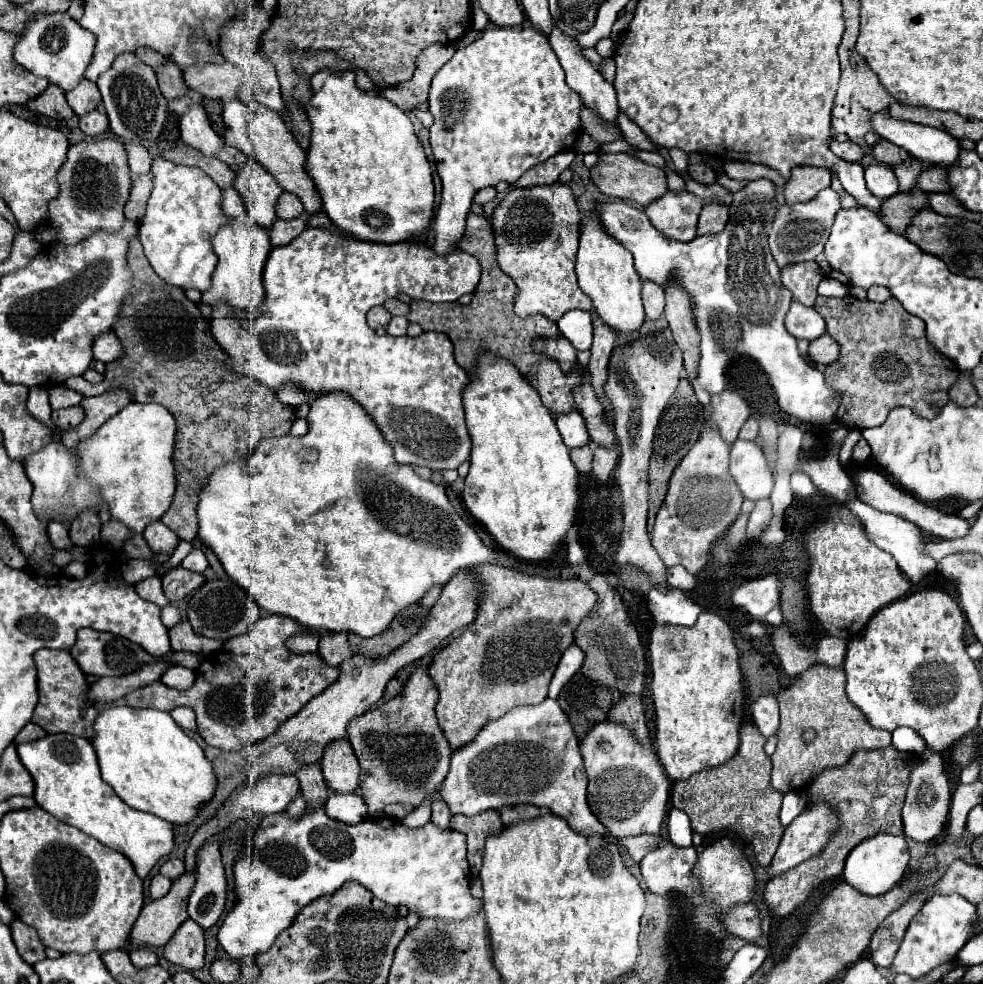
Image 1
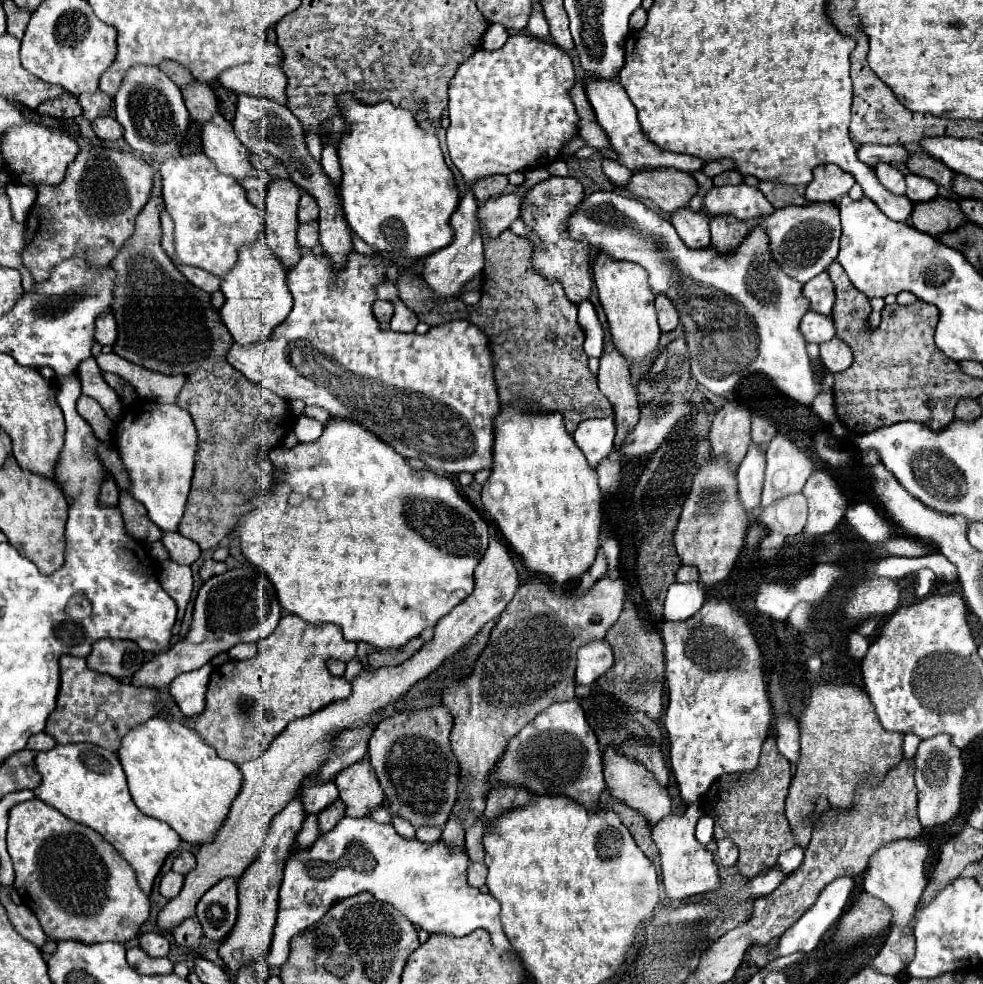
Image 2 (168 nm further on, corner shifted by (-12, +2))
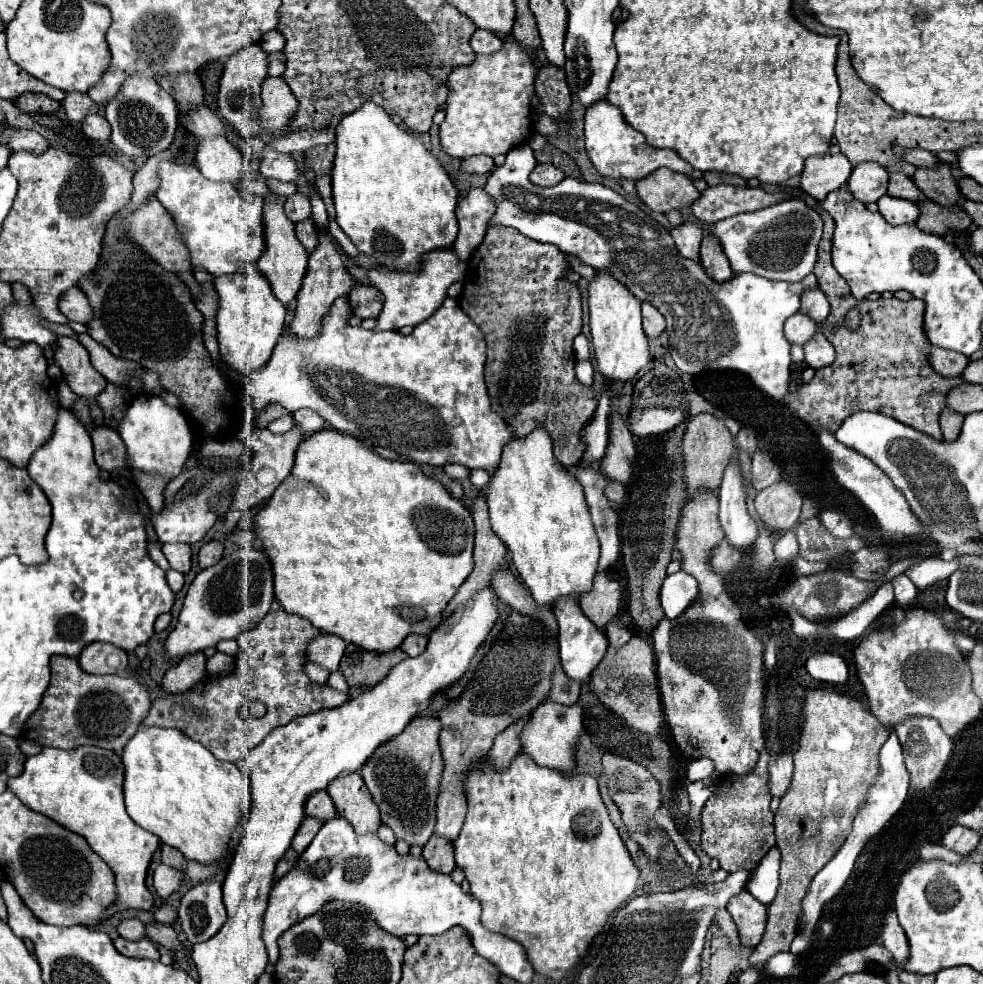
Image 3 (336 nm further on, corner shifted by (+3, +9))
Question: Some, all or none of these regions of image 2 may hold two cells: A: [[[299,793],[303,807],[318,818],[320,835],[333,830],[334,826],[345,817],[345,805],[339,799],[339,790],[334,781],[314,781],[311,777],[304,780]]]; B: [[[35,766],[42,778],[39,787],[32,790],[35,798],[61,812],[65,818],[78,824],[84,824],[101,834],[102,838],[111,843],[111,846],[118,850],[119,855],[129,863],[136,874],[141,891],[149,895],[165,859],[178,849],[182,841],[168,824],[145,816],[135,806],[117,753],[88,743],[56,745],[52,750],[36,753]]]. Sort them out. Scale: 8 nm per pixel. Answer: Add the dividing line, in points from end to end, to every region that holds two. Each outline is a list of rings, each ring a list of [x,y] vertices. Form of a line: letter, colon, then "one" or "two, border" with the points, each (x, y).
A: two, border (338, 800), (327, 807), (317, 815)
B: one

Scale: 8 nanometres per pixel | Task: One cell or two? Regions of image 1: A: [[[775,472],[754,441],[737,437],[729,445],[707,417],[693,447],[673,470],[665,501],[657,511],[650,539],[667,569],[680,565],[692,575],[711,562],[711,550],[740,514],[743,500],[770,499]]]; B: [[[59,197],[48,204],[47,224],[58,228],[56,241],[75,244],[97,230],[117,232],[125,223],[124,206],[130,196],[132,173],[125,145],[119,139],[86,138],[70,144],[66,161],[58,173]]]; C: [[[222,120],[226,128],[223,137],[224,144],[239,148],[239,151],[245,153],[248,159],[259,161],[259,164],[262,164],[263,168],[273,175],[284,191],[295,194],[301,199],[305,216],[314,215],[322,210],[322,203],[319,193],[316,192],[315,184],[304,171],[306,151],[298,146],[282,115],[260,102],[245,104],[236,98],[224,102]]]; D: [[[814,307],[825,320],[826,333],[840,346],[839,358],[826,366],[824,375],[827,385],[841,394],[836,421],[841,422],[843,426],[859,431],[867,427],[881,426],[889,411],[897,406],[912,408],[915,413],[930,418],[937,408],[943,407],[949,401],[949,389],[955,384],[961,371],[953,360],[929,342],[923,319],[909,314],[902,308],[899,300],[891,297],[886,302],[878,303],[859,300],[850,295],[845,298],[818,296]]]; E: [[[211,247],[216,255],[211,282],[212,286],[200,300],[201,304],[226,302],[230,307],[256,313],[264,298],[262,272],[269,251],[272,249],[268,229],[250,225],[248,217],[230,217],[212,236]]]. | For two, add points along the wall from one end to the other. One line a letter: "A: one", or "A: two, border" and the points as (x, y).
A: two, border (731, 445), (729, 450), (729, 473), (744, 497)
B: one
C: one
D: one
E: one

